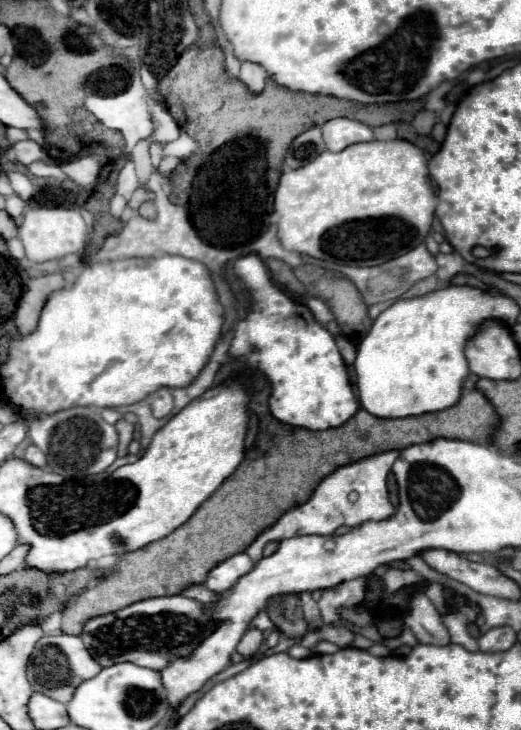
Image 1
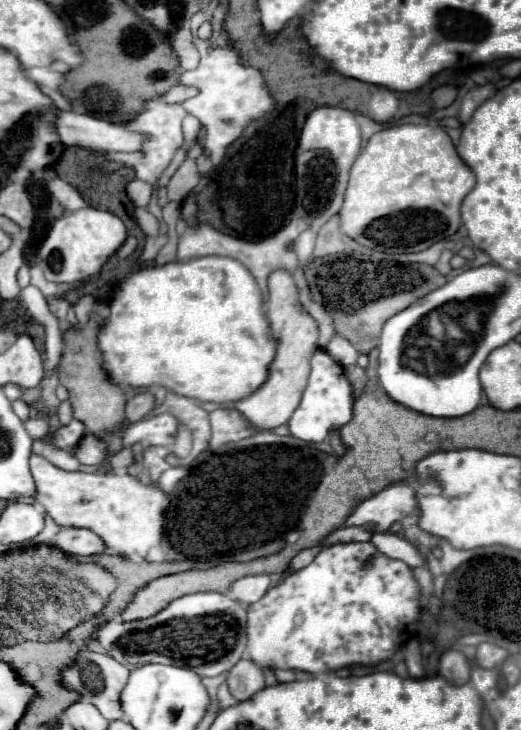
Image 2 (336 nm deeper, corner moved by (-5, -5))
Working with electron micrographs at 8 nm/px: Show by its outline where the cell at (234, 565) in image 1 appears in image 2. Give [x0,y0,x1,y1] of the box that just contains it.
[229,575,271,605]

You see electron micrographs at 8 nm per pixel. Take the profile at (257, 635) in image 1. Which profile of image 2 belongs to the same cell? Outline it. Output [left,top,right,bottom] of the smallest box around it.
[227,659,265,701]

